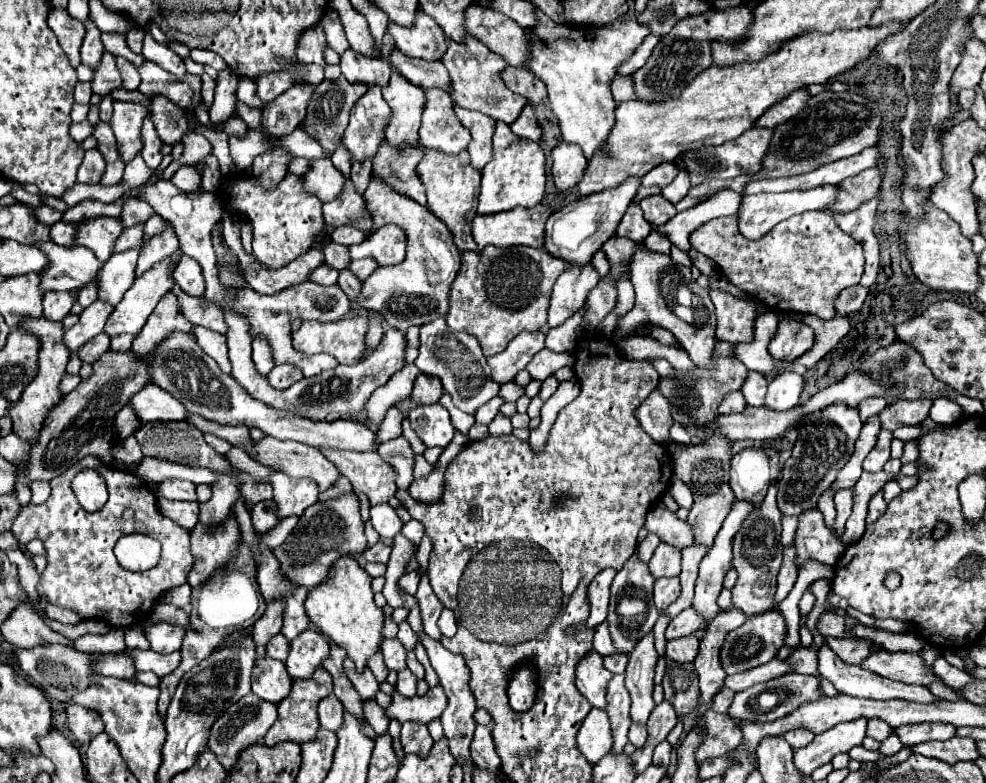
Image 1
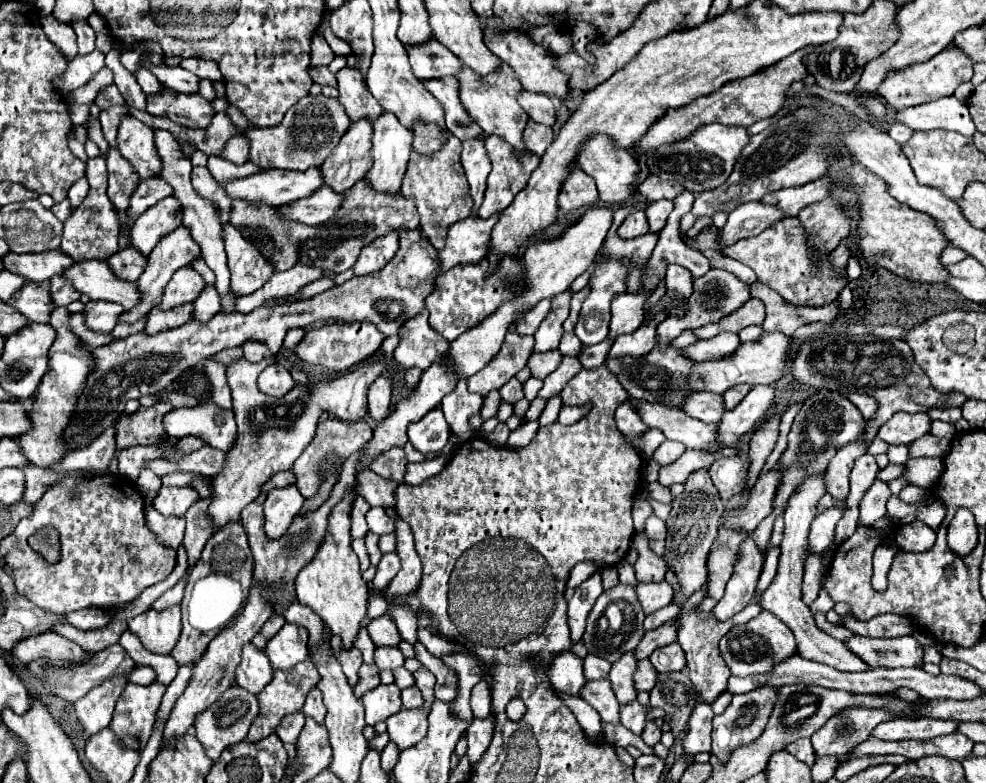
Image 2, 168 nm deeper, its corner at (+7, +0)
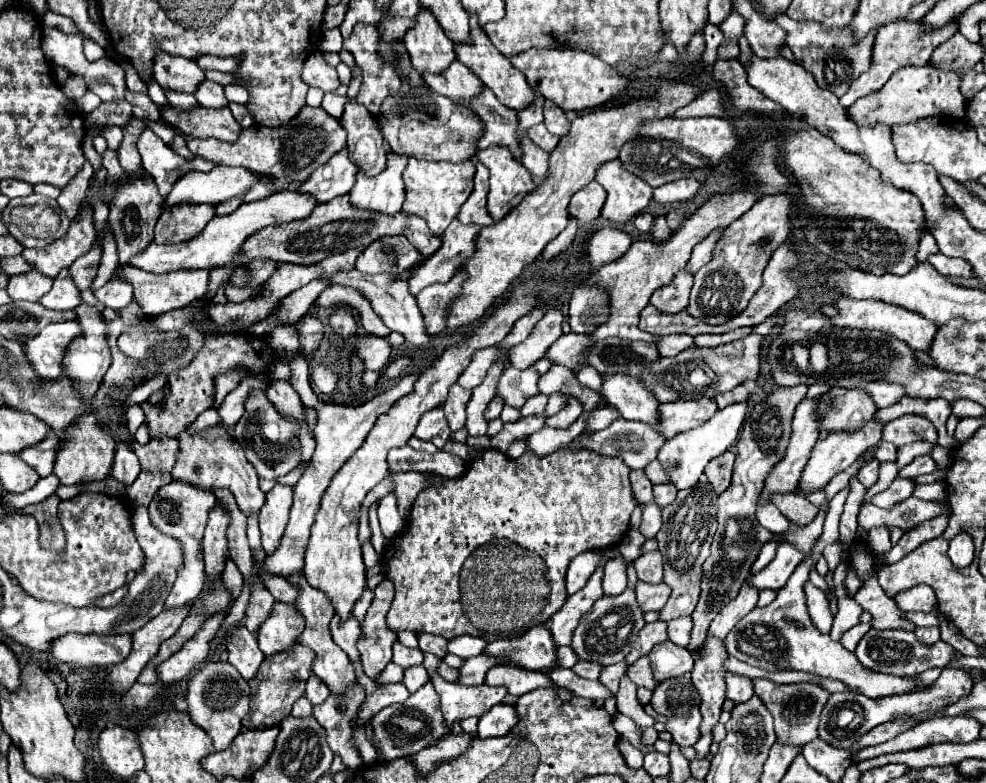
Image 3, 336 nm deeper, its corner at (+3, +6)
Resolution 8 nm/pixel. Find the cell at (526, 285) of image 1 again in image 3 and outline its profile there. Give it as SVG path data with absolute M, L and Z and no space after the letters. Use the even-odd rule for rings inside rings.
M464 268L460 272L456 272L446 284L432 284L416 296L430 334L446 332L448 308L452 306L452 300L456 296L460 296L462 282L464 282Z

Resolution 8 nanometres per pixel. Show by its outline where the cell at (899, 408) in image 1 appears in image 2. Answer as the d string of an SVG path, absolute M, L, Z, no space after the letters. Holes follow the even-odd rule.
M894 414L878 430L878 438L886 444L910 444L930 432L928 414Z

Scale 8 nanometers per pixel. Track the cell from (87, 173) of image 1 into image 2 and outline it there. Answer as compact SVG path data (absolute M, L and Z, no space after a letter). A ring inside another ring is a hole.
M90 158L86 162L86 178L90 182L90 192L84 198L84 202L72 212L72 216L64 222L64 236L62 236L62 250L74 260L74 262L82 262L82 260L106 260L112 254L118 252L118 246L114 246L118 242L118 218L116 218L116 210L112 206L112 202L107 196L107 166L104 158Z

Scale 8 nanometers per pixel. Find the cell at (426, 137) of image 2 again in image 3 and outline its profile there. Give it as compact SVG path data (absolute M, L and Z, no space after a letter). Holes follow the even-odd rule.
M404 86L400 94L390 96L388 102L384 102L378 120L382 124L382 134L386 142L396 154L426 158L432 162L462 162L470 158L476 152L474 142L482 136L482 124L476 114L428 88Z

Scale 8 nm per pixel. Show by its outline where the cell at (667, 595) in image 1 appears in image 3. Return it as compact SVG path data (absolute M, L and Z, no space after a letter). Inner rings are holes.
M638 582L636 584L636 600L644 612L650 610L660 610L670 598L670 588L668 584L648 584L648 582Z

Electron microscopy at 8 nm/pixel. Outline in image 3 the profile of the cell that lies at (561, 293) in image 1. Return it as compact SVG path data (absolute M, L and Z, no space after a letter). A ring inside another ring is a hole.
M550 308L544 318L534 326L530 336L512 348L510 362L512 366L524 370L544 356L544 352L562 336L564 314L560 308Z

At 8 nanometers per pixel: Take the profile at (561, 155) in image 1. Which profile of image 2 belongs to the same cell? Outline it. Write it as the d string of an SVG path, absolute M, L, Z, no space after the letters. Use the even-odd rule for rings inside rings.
M580 168L572 170L568 182L564 182L564 190L560 192L558 204L564 212L576 208L590 208L598 206L598 190L592 178L588 178Z

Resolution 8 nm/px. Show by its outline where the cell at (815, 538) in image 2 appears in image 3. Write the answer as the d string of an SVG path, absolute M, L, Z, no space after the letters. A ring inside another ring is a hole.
M782 542L778 544L776 550L776 558L758 574L754 574L750 578L750 582L758 588L772 588L772 590L780 590L786 580L790 578L790 574L794 572L794 568L804 560L804 552L800 552L794 544L790 542Z

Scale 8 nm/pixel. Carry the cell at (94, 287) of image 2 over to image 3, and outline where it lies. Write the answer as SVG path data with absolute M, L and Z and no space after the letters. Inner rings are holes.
M122 264L114 270L112 280L124 280L126 284L130 284L134 288L136 302L150 316L164 314L164 312L170 312L176 308L184 308L190 302L208 294L208 270L176 270L176 272L168 272L168 274L152 274L152 272L134 268L130 264Z

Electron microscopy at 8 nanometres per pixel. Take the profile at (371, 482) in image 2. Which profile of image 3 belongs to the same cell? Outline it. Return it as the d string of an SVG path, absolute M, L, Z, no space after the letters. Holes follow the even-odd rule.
M390 472L388 476L394 482L392 494L398 500L398 512L402 516L402 520L406 522L410 516L412 502L418 496L418 492L424 488L424 482L428 480L428 476L420 474L420 472Z

